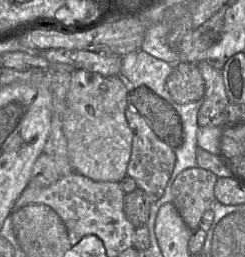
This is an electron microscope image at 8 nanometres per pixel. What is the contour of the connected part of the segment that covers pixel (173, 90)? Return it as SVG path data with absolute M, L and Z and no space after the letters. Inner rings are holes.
M180 61L166 80L166 88L178 104L187 104L201 99L205 93L204 79L194 62Z

